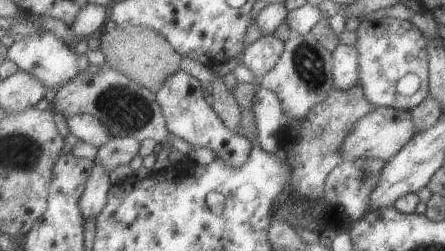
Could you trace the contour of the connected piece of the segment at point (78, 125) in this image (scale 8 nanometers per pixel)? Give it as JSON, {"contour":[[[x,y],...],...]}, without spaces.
{"contour":[[[82,113],[65,119],[70,132],[74,136],[96,146],[96,148],[106,144],[113,136],[107,124],[104,124],[102,120],[94,115]]]}

